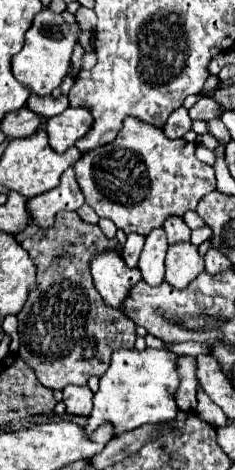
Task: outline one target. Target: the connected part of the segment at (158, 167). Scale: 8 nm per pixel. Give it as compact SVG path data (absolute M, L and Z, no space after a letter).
M128 116L116 140L88 150L76 162L74 172L82 194L86 196L86 204L90 204L100 218L110 218L126 234L150 234L150 230L160 228L168 216L182 216L186 210L196 210L200 198L216 188L214 168L200 162L194 150L196 144L190 144L184 138L170 140L158 126L150 126L142 120L136 120L134 116Z

